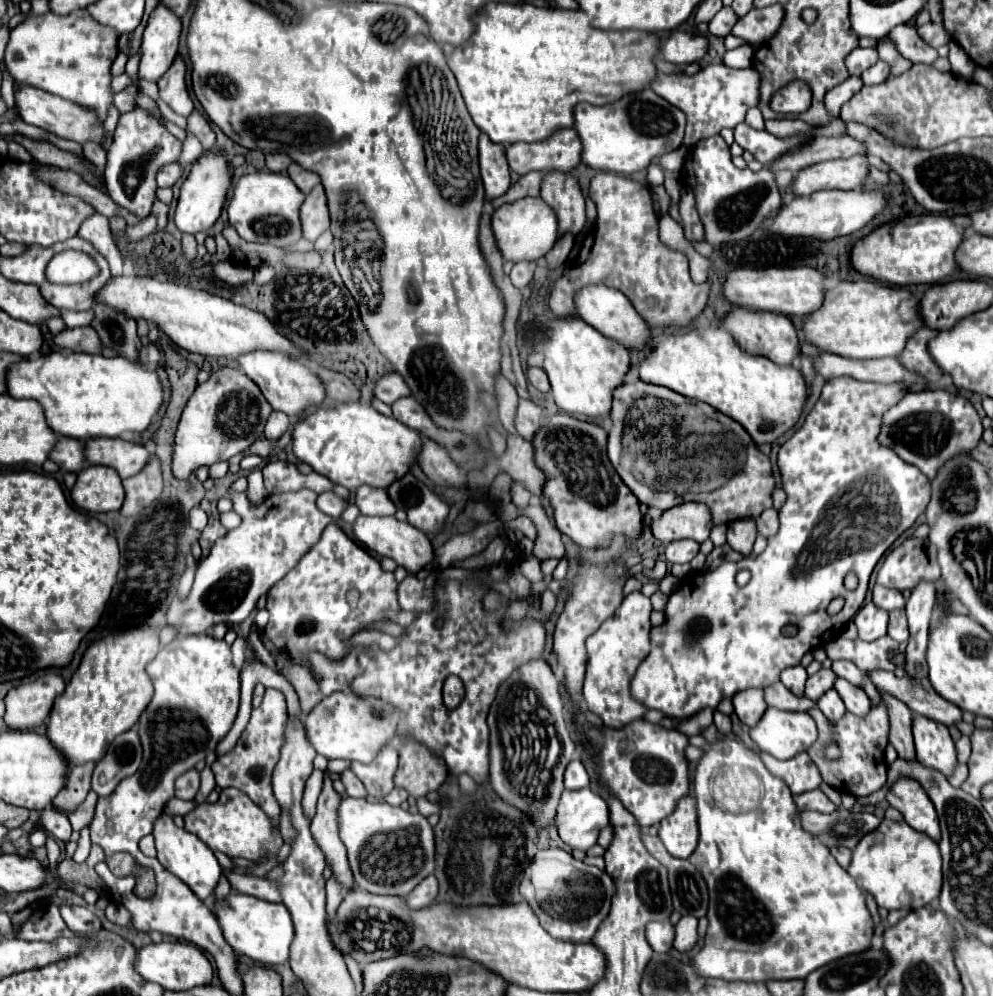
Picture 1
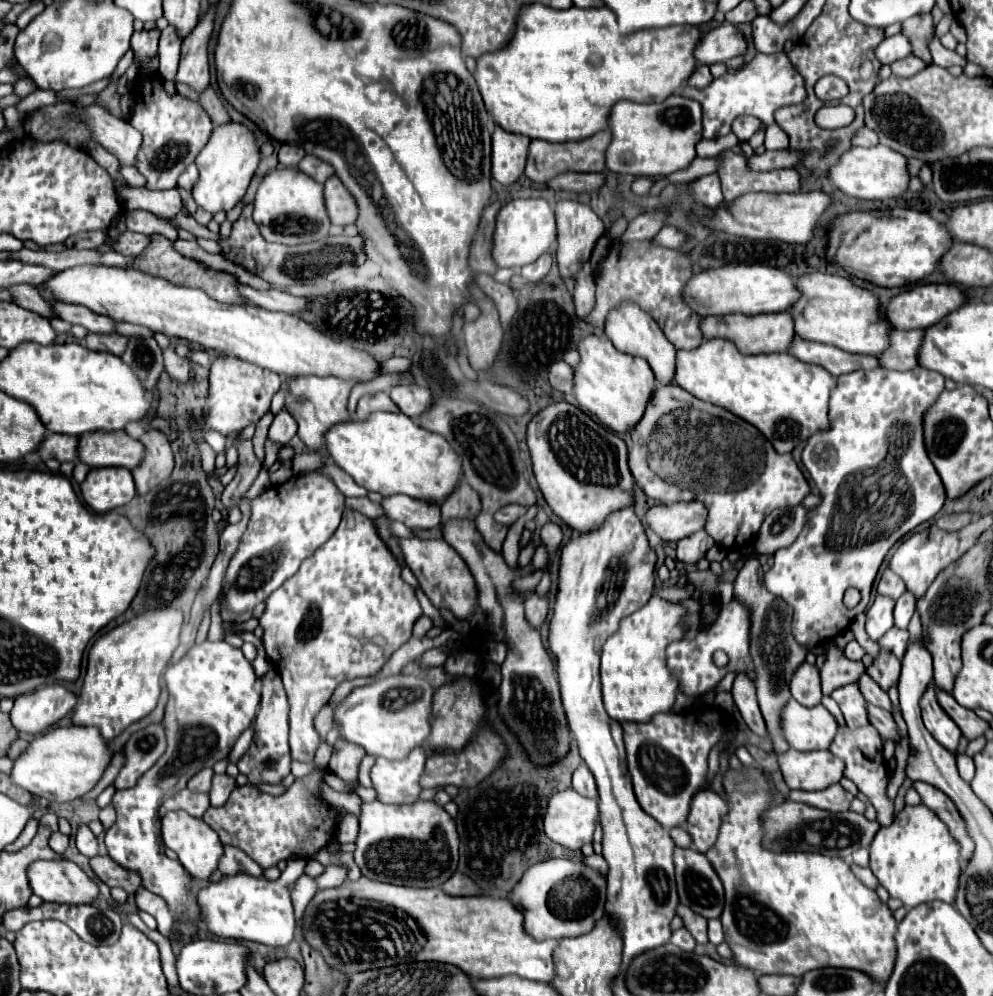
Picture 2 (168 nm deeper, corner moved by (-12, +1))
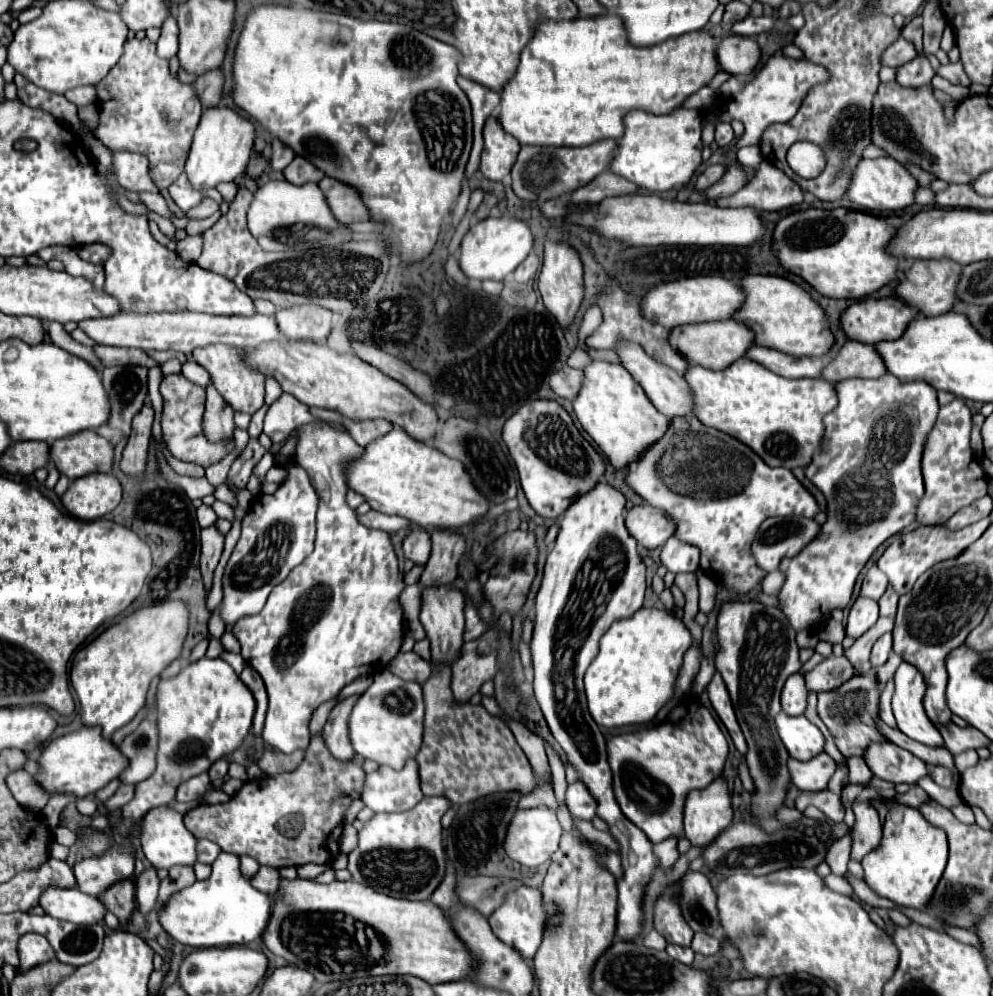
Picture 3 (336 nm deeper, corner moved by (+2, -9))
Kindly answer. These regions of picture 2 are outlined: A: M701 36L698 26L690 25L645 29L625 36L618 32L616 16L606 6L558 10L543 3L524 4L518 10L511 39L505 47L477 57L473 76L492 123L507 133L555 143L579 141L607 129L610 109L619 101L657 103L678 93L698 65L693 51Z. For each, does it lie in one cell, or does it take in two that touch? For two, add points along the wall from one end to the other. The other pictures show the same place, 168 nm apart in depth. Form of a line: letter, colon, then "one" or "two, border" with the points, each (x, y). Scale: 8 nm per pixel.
A: one

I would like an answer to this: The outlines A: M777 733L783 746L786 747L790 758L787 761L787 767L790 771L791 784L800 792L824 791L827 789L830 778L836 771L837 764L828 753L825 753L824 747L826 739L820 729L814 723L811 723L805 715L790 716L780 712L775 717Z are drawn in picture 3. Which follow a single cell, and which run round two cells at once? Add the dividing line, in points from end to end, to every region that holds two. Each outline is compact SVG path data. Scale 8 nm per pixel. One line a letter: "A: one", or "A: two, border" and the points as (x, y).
A: two, border (823, 751), (818, 752), (807, 760), (790, 758)

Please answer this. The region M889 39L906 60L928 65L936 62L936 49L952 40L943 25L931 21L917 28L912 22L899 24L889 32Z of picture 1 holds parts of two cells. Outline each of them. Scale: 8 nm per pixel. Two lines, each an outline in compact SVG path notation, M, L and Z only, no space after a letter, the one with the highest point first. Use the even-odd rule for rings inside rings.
M931 21L922 26L918 26L917 32L926 44L929 44L929 46L935 49L944 46L944 44L948 44L948 41L952 40L951 36L943 28L943 25Z
M912 22L895 26L889 32L889 39L896 45L898 52L913 64L933 65L938 58L937 50L920 38Z

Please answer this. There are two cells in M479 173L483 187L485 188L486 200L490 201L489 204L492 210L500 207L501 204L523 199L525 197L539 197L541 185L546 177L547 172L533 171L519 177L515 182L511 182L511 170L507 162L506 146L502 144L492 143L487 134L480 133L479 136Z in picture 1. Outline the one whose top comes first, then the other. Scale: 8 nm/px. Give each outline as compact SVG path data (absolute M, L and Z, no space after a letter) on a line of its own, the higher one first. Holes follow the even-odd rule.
M483 133L479 136L479 173L488 201L503 196L512 185L506 146L492 143Z
M533 171L519 177L519 179L509 186L509 190L503 196L495 200L490 200L489 204L492 210L500 207L501 204L523 199L525 197L539 197L541 185L546 177L547 172Z

